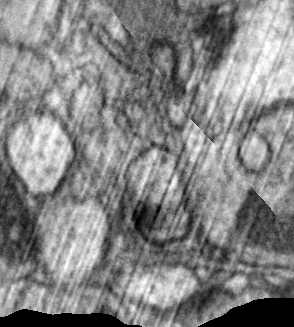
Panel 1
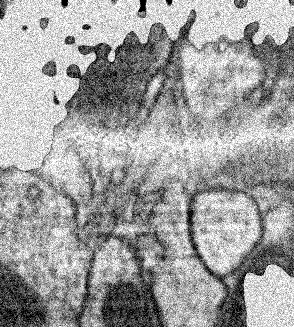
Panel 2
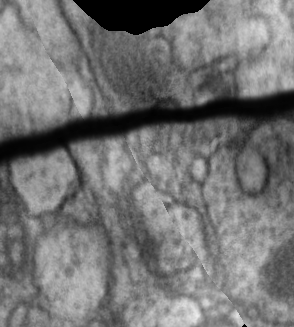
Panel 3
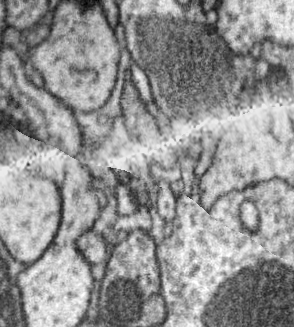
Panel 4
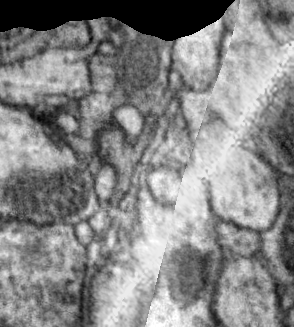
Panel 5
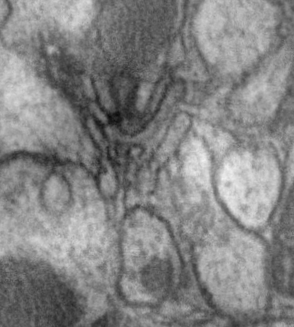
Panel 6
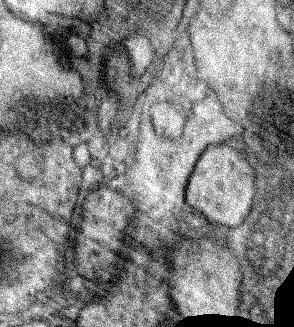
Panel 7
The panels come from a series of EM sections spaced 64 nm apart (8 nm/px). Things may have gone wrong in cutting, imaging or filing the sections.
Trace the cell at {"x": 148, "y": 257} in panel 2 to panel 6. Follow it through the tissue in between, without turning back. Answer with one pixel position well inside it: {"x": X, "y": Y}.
{"x": 193, "y": 227}

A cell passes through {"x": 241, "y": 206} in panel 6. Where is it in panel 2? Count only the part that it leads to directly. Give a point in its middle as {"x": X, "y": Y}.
{"x": 227, "y": 225}

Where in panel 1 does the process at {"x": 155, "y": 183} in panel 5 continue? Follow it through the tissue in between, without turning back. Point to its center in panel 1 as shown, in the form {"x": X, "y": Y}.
{"x": 86, "y": 104}

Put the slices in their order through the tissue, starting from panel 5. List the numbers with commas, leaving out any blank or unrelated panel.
5, 7, 3, 1, 6, 4, 2

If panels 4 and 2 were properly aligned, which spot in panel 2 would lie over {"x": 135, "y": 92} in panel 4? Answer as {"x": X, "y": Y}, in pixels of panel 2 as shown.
{"x": 160, "y": 100}

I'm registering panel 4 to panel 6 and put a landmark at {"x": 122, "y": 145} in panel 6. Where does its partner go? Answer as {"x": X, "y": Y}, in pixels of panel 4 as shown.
{"x": 176, "y": 181}

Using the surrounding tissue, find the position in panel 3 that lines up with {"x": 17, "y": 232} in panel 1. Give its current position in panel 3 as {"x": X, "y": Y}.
{"x": 19, "y": 253}

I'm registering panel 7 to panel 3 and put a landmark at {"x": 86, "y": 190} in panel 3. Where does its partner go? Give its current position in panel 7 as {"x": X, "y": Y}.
{"x": 180, "y": 204}

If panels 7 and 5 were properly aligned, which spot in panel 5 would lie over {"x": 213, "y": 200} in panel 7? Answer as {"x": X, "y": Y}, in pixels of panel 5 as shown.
{"x": 239, "y": 205}

